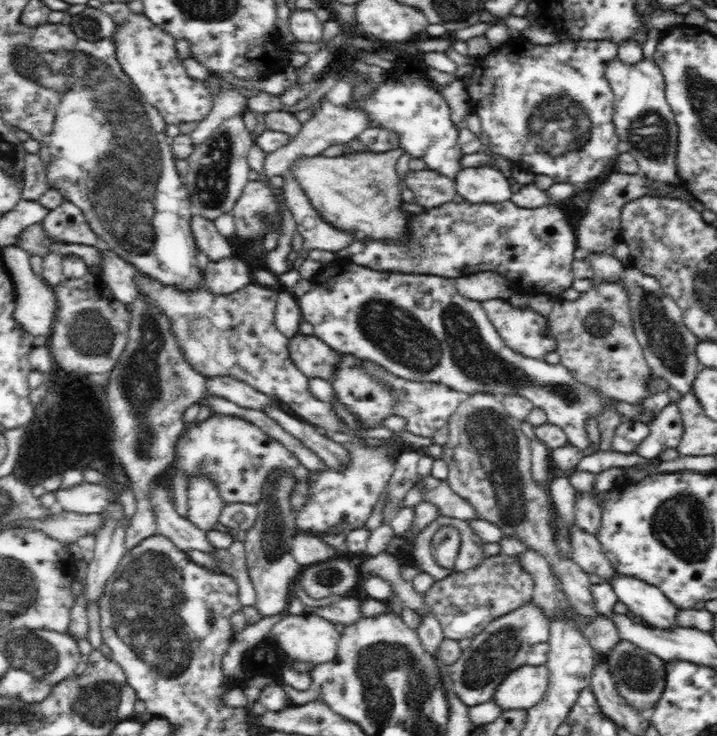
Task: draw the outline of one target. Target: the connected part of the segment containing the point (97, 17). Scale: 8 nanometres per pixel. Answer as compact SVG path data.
M87 6L80 14L72 17L70 26L73 33L88 42L97 42L115 33L115 22L102 9Z

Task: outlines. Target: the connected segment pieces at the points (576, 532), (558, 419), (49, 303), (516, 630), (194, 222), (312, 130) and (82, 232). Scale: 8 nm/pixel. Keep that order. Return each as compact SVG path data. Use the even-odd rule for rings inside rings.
M574 524L568 535L572 545L572 560L584 573L599 575L605 583L617 578L617 571L605 556L602 545L594 534L588 534Z
M342 260L334 264L327 264L324 269L320 272L318 277L313 280L312 288L305 292L302 296L298 297L298 306L301 310L303 321L312 324L314 331L313 335L317 336L319 340L322 340L326 345L330 346L330 349L340 353L354 353L358 358L368 360L370 363L377 363L381 368L385 368L387 372L391 372L395 376L410 380L418 383L440 383L445 384L447 387L453 388L456 391L460 391L466 395L474 395L476 392L486 392L487 394L500 396L518 395L527 398L537 410L542 410L547 416L547 422L556 424L562 428L566 433L568 443L578 447L580 450L584 450L589 446L588 432L586 432L586 422L590 418L596 418L598 414L605 412L605 409L611 406L615 408L615 412L620 412L622 416L626 418L632 418L632 416L638 416L642 412L640 406L636 406L634 403L628 401L620 402L616 398L612 398L602 392L598 392L597 388L590 387L586 383L580 383L580 381L574 379L570 375L570 371L566 368L566 365L548 364L548 362L542 362L542 359L528 358L526 356L514 353L504 342L502 337L498 334L496 327L491 323L491 320L487 317L487 312L481 301L470 300L464 298L461 294L458 294L455 281L443 276L436 275L420 275L420 274L406 274L402 272L380 272L378 269L371 269L364 267L364 265L354 264L349 261Z
M7 246L1 248L1 257L6 272L12 279L15 288L13 318L19 324L20 329L25 330L32 336L46 336L47 339L50 338L57 311L53 286L48 285L41 275L32 271L28 251L16 246Z
M528 604L492 620L486 629L472 637L470 646L464 649L460 658L448 665L446 673L453 682L450 687L460 701L473 707L492 700L500 684L509 674L526 665L527 652L530 646L547 642L550 636L549 619L536 604Z
M194 215L191 218L191 229L203 260L218 262L232 257L228 238L219 233L213 221Z
M328 100L323 101L316 110L314 116L308 119L294 140L274 152L267 153L265 157L263 173L266 177L280 176L290 170L290 166L299 158L304 156L316 156L321 154L324 149L333 145L340 145L352 142L365 129L371 126L367 112L359 108L345 108L345 106L332 105Z
M64 201L58 208L49 210L42 223L49 242L80 243L99 249L108 248L106 241L90 227L81 208L72 202Z

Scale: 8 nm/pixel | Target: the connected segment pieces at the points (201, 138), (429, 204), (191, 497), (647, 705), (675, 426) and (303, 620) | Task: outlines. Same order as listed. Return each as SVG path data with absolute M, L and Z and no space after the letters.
M223 89L214 97L214 106L206 118L203 118L190 138L193 146L203 144L218 126L230 116L242 115L248 110L247 101L236 89Z
M428 168L419 171L410 169L403 182L403 188L410 188L416 203L423 208L438 208L438 205L448 204L457 194L455 179Z
M196 475L187 482L187 519L201 531L216 528L223 507L218 485L206 475Z
M621 640L607 654L606 661L620 696L635 710L650 713L666 688L665 666L662 658L637 644Z
M670 401L668 406L649 424L649 435L636 448L636 453L647 459L658 459L659 454L664 452L664 449L676 449L676 446L681 442L680 438L682 438L682 435L683 424L679 408L675 402Z
M286 613L280 622L274 624L267 640L280 648L283 654L290 656L290 659L312 663L312 668L314 668L317 664L334 660L340 635L335 624L329 622L326 618L321 618L316 614L304 613L300 616L292 616Z

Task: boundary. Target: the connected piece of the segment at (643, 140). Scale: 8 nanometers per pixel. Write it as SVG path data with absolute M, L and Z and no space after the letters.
M644 57L632 65L624 64L616 58L606 68L606 76L615 97L613 124L617 136L620 140L630 142L629 153L635 156L639 170L652 181L678 186L678 128L674 112L666 101L666 83L662 71L654 60L645 60Z

